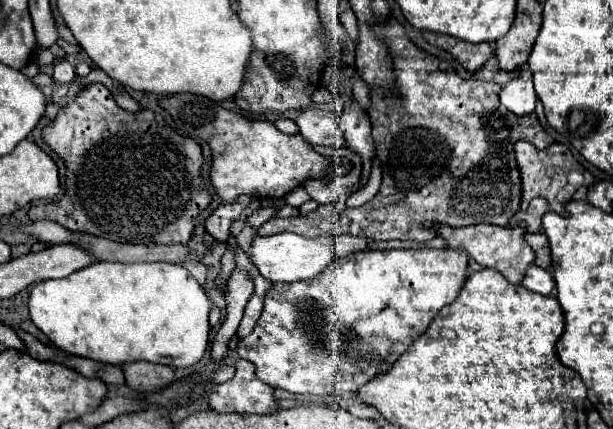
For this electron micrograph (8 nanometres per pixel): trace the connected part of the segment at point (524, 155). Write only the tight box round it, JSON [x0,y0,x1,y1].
[515,140,585,214]

